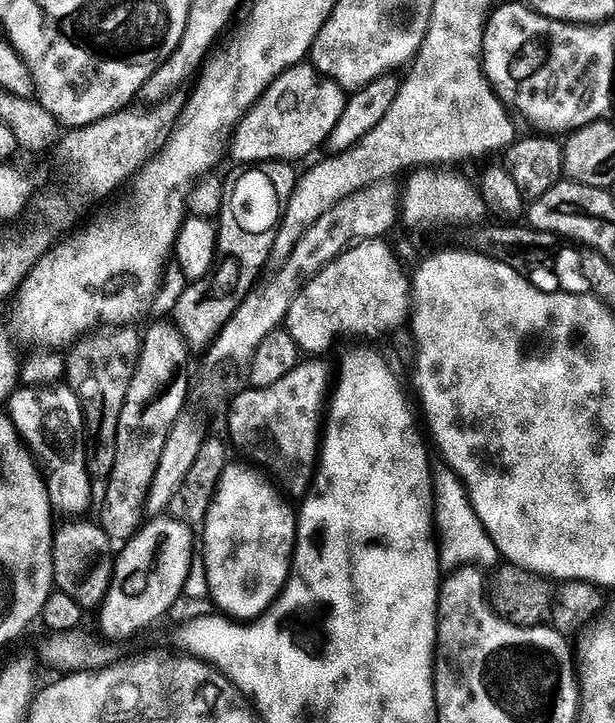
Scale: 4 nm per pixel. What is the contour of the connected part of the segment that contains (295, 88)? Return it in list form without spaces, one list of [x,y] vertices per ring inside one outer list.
[[[312,66],[288,69],[288,71],[282,73],[282,75],[276,79],[276,81],[273,82],[273,84],[271,84],[271,86],[269,86],[266,91],[264,91],[260,101],[258,101],[257,104],[254,105],[254,107],[252,107],[252,109],[249,110],[246,115],[244,115],[244,119],[236,125],[230,137],[230,156],[233,156],[233,158],[236,159],[238,163],[242,164],[240,166],[260,166],[264,164],[262,163],[263,160],[300,160],[303,158],[303,156],[310,155],[311,152],[315,150],[315,148],[323,149],[325,145],[327,145],[328,136],[334,130],[341,114],[342,104],[341,101],[336,101],[336,90],[338,90],[337,85],[333,83],[332,80],[320,75]]]

